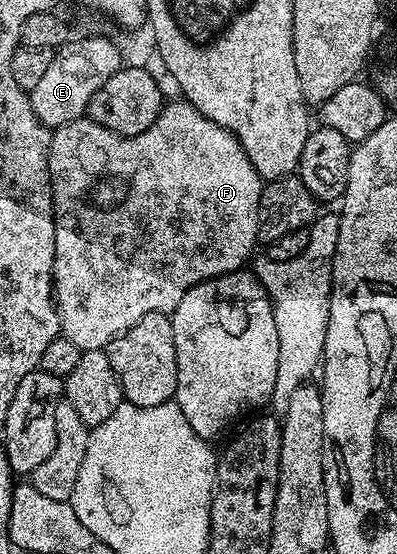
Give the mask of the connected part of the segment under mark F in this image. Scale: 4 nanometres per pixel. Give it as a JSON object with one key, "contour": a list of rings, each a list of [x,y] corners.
{"contour":[[[186,100],[168,101],[159,111],[157,120],[151,127],[138,134],[136,138],[125,138],[90,120],[66,122],[51,135],[49,168],[55,215],[53,297],[59,311],[62,337],[73,340],[73,344],[77,344],[77,348],[81,351],[101,350],[110,346],[116,336],[125,333],[133,324],[137,324],[141,316],[149,312],[170,315],[171,311],[177,308],[177,304],[181,304],[181,296],[185,296],[185,292],[189,292],[189,288],[193,288],[198,282],[205,282],[209,278],[217,278],[220,274],[230,274],[240,269],[255,246],[255,233],[258,235],[261,230],[264,179],[259,177],[255,165],[244,152],[239,139],[230,130],[209,120],[194,104]]]}

